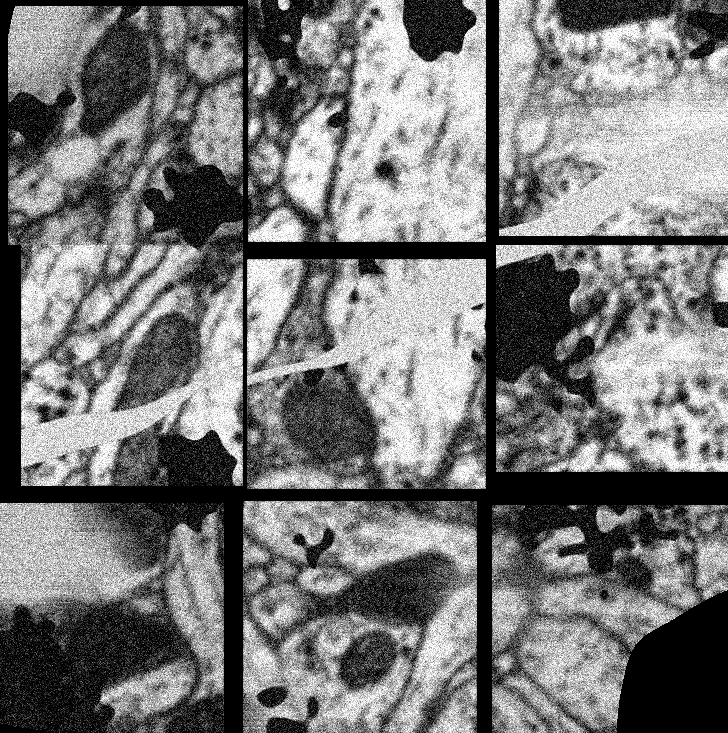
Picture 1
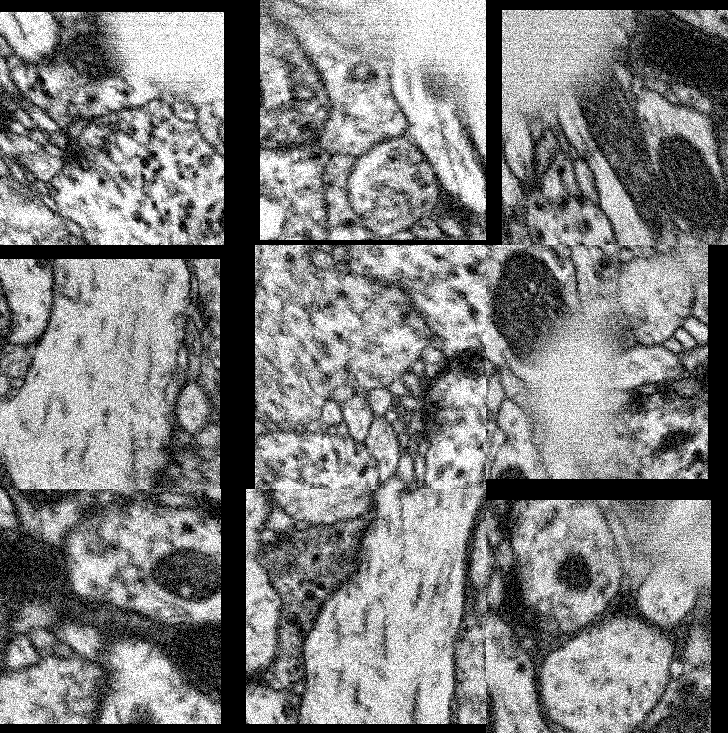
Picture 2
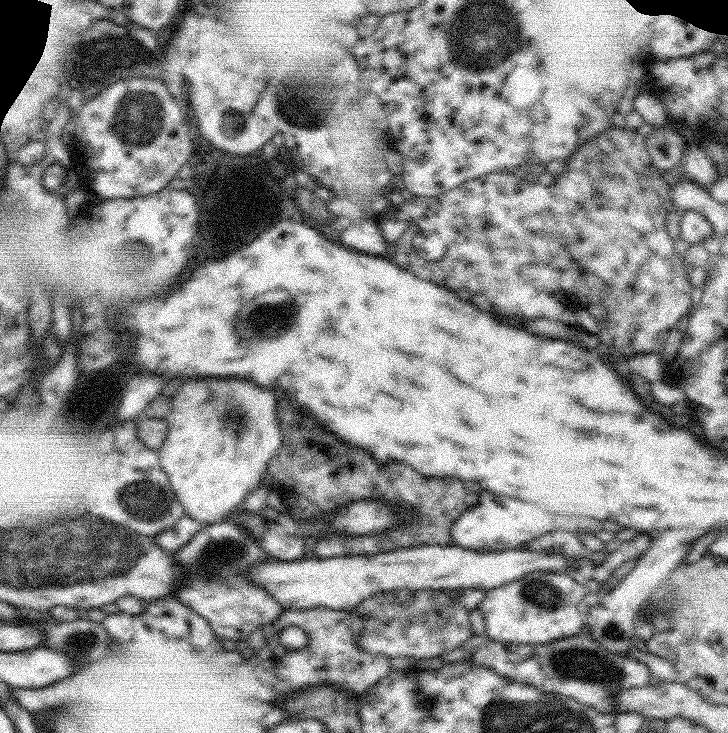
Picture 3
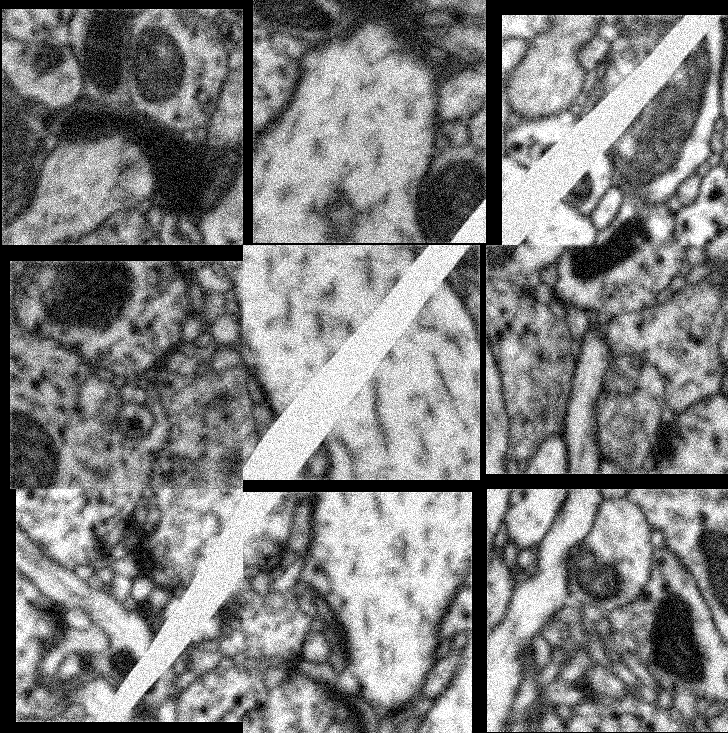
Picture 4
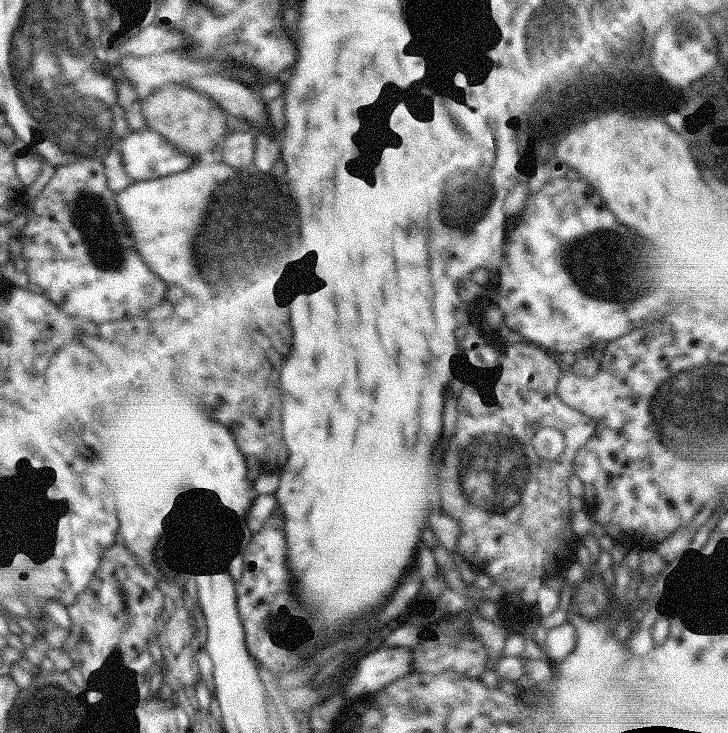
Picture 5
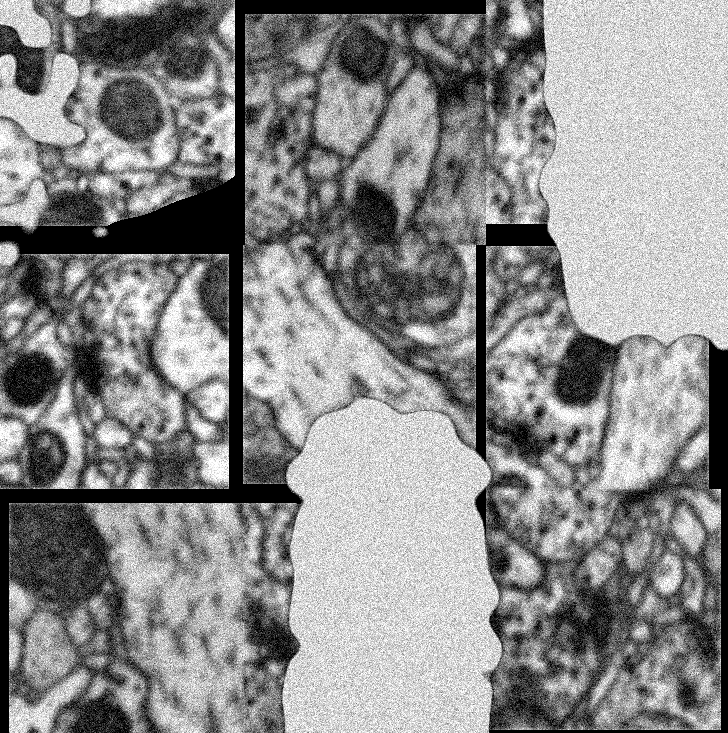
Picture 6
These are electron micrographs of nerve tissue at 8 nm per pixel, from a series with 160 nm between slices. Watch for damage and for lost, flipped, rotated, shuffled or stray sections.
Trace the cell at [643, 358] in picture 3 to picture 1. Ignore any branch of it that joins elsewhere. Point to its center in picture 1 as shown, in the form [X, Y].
[532, 133]

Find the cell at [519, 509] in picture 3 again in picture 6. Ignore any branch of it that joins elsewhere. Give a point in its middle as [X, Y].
[384, 184]

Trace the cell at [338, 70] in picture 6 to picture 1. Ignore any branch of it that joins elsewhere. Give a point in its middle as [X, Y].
[217, 137]

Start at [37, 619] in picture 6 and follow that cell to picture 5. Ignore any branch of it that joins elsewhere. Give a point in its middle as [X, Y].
[185, 116]

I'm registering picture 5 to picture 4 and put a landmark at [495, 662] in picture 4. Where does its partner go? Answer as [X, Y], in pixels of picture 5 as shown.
[236, 663]

